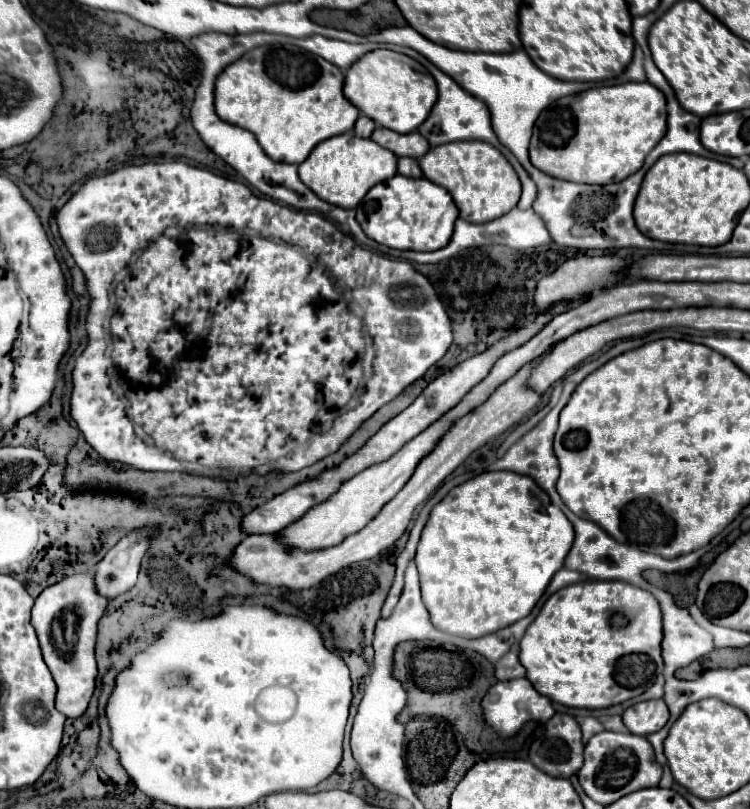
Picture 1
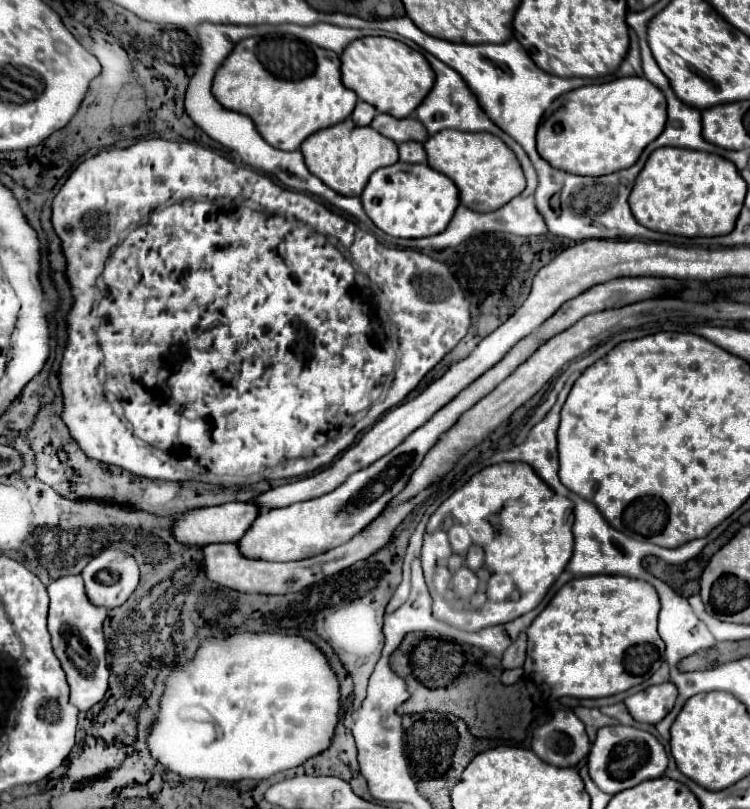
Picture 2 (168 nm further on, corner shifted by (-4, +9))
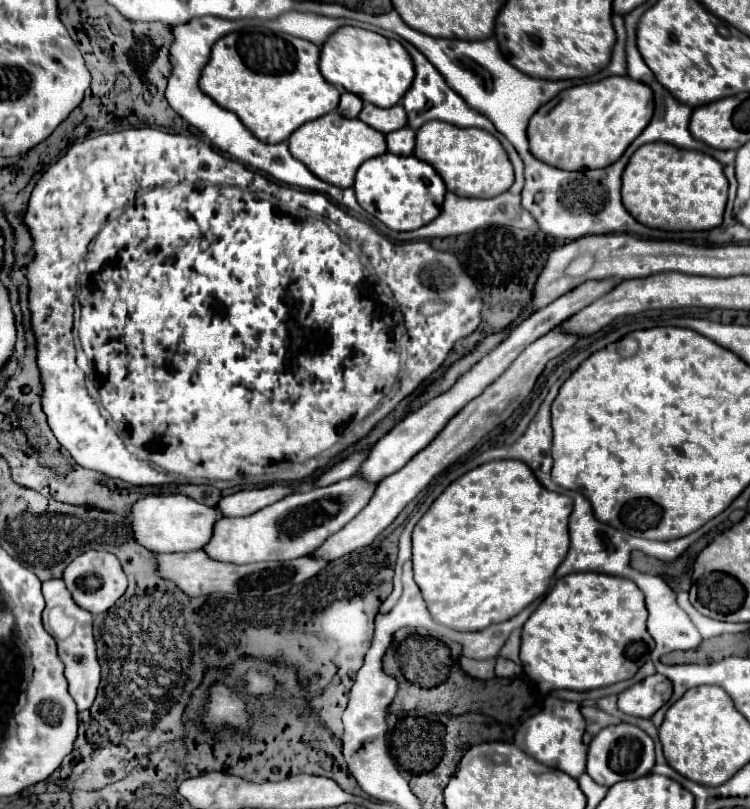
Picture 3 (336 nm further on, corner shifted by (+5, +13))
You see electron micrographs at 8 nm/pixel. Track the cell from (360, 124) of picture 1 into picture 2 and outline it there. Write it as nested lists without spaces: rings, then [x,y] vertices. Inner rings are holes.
[[[359,101],[357,103],[357,107],[355,107],[355,111],[353,111],[353,121],[357,123],[357,125],[369,125],[371,121],[373,121],[373,117],[375,117],[375,109],[371,107],[371,105],[367,105],[367,103],[363,103],[363,101]]]

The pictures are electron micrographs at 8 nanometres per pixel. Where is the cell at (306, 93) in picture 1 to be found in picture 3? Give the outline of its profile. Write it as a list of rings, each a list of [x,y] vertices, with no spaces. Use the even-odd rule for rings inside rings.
[[[252,27],[246,29],[246,33],[236,31],[214,43],[212,57],[202,71],[200,89],[220,107],[236,113],[238,119],[244,123],[244,127],[256,139],[264,143],[282,143],[300,125],[336,109],[340,101],[340,91],[320,75],[318,59],[320,59],[320,49],[306,39],[298,39],[286,33],[272,33],[270,29],[264,27]]]

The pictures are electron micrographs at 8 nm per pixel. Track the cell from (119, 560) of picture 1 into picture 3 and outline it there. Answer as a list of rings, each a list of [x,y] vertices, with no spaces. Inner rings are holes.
[[[86,551],[82,555],[78,555],[66,569],[64,569],[64,575],[62,575],[64,583],[66,583],[66,589],[72,593],[74,601],[90,611],[92,615],[100,615],[104,611],[108,611],[126,591],[126,575],[120,567],[120,561],[112,555],[112,553],[106,553],[106,551]]]

